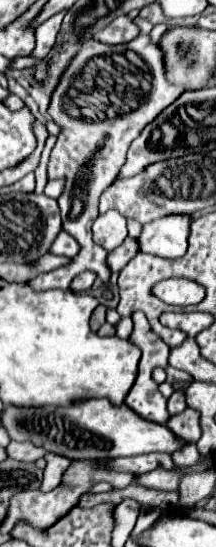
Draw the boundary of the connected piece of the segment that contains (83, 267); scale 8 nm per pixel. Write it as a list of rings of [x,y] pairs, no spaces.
[[[139,35],[123,45],[87,41],[69,61],[49,103],[49,115],[61,127],[61,133],[51,151],[47,177],[65,179],[65,189],[59,197],[63,231],[79,241],[81,251],[73,259],[73,265],[31,279],[29,287],[33,291],[65,291],[81,271],[95,271],[103,283],[109,281],[111,269],[107,265],[107,251],[91,239],[91,225],[99,215],[99,197],[119,175],[131,141],[181,93],[181,87],[165,81],[161,49],[151,43],[147,35]]]

